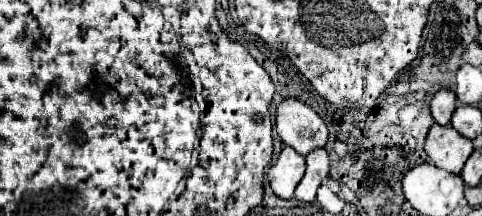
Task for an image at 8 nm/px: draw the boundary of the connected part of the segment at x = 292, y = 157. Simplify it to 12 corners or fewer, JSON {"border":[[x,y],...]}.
{"border":[[290,146],[268,168],[270,188],[290,200],[306,170]]}

